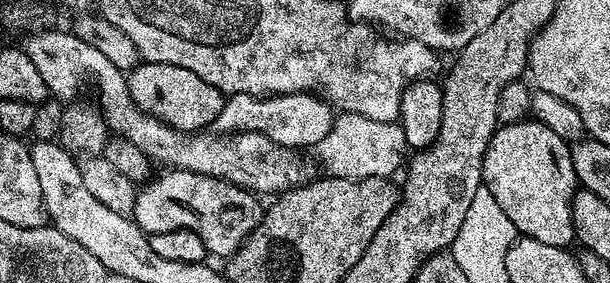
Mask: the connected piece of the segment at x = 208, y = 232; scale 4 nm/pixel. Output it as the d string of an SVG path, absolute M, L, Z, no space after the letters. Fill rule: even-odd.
M168 169L159 173L142 183L135 196L133 217L144 234L150 236L157 232L192 230L201 236L208 255L216 254L222 260L227 260L239 251L248 234L257 228L261 205L260 199L252 191L188 170Z

